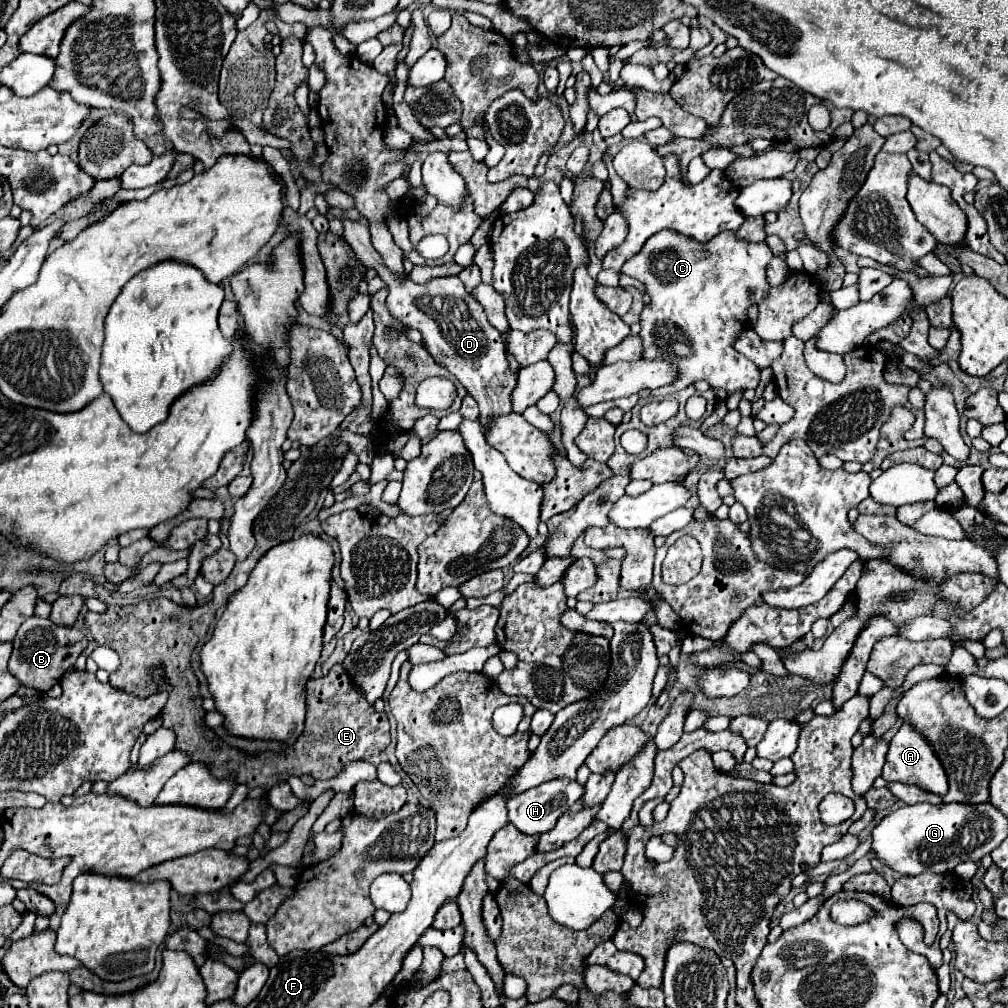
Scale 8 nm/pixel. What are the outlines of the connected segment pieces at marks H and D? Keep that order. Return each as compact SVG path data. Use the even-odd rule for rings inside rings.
M554 779L554 781L546 781L538 787L532 787L516 797L512 797L508 801L508 821L522 833L528 833L528 835L536 835L536 833L546 833L550 831L558 817L562 813L566 813L580 797L584 795L584 787L578 785L576 781L566 781L566 779Z
M342 217L344 225L344 237L350 239L352 249L358 253L358 259L366 269L374 269L380 279L388 285L390 293L386 299L388 311L394 319L398 319L402 325L408 325L412 329L418 329L422 333L422 343L434 355L436 361L440 361L448 371L468 389L468 393L476 399L480 407L480 427L486 429L492 419L508 415L512 411L512 389L516 387L516 377L508 367L506 361L506 341L502 339L502 333L494 329L482 305L476 301L474 295L470 295L462 281L458 277L442 277L442 279L430 279L424 285L412 283L406 279L402 285L396 281L396 275L384 265L382 257L376 253L370 241L370 229L368 225L362 225L360 221L352 221Z

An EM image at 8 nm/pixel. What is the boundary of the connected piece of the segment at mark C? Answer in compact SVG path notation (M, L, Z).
M664 229L652 235L644 243L644 247L624 263L622 273L642 281L650 295L650 303L644 305L640 317L642 359L646 361L662 359L678 369L678 379L666 387L654 389L652 391L654 397L664 397L674 391L680 391L690 383L696 383L698 379L708 381L716 389L724 389L728 395L734 393L736 389L750 389L750 387L756 389L760 381L760 369L734 349L734 341L750 323L748 309L752 305L762 303L768 297L770 283L766 281L766 265L770 257L772 251L766 241L752 243L740 239L736 231L722 231L710 241L702 243L702 241L694 241L688 235Z

